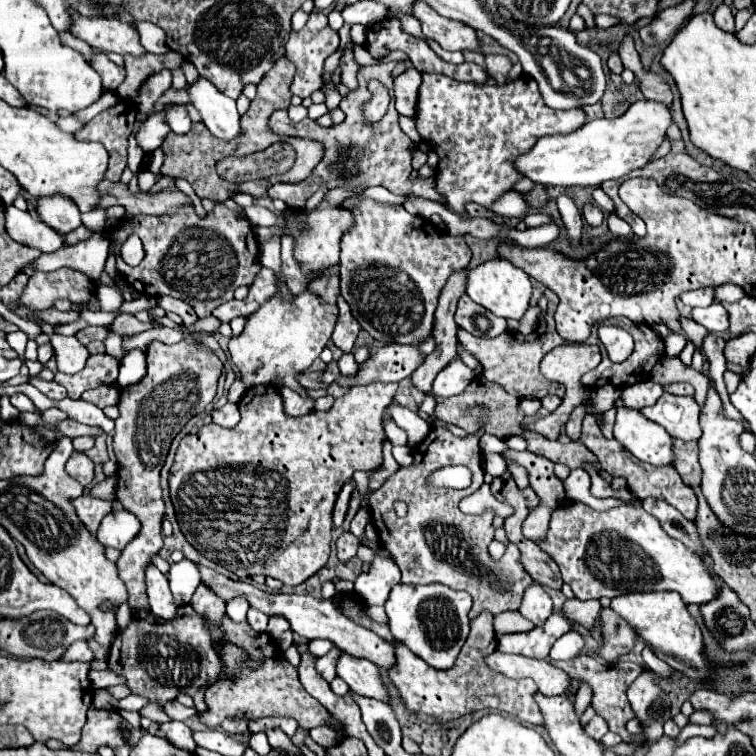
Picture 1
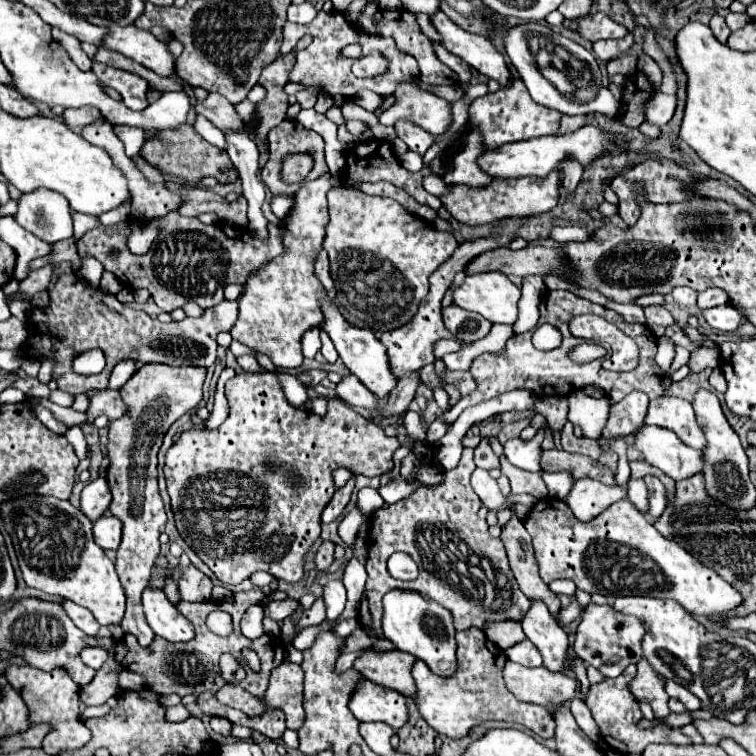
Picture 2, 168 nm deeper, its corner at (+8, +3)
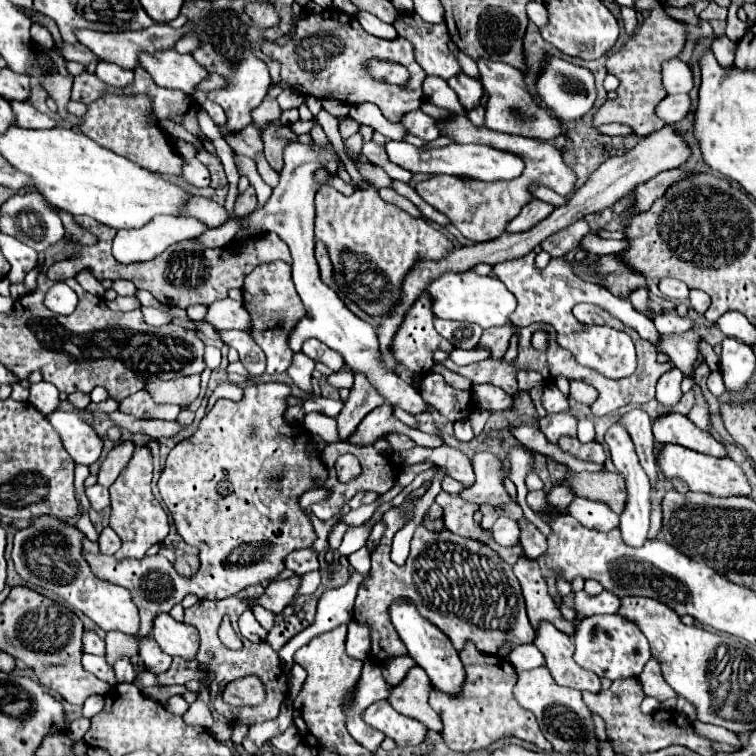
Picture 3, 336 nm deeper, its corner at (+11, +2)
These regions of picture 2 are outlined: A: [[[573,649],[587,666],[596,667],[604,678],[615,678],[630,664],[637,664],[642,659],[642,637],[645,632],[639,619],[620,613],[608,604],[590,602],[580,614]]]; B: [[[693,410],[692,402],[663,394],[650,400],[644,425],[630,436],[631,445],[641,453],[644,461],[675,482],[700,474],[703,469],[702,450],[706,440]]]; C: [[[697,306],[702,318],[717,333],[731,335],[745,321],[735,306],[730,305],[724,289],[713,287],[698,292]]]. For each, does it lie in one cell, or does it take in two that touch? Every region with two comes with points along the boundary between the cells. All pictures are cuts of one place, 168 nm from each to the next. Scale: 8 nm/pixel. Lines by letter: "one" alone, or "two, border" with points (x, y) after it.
A: one
B: two, border (644, 424), (666, 427), (687, 445), (701, 450)
C: two, border (728, 302), (714, 306), (701, 310)

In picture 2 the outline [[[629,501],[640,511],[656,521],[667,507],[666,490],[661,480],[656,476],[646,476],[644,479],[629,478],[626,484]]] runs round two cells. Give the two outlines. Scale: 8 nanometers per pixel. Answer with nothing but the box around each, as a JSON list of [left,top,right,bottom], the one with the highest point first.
[[644,476,667,521],[626,478,648,514]]

